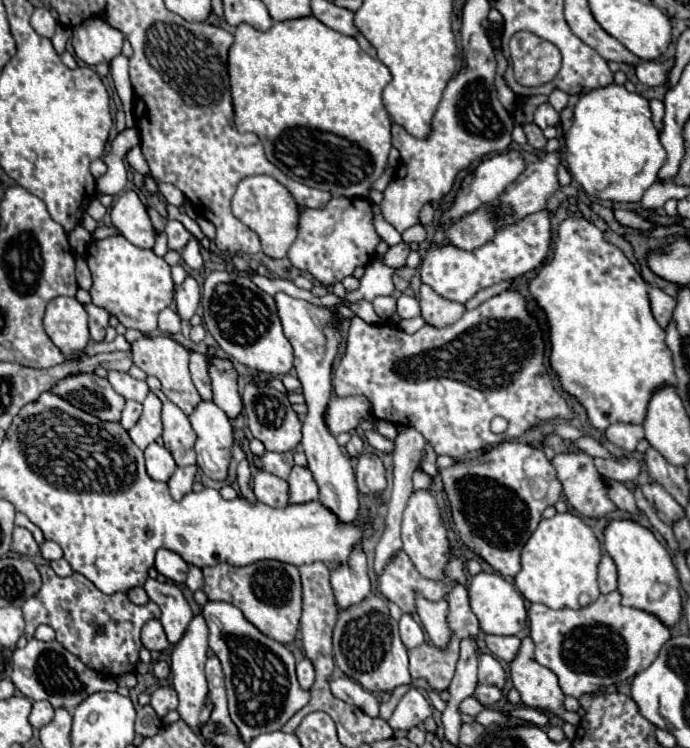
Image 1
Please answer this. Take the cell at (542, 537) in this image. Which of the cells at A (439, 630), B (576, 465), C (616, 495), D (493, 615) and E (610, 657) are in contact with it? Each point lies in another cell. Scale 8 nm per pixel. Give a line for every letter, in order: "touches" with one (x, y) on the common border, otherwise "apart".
A: apart
B: touches (577, 513)
C: apart
D: touches (519, 591)
E: touches (553, 607)

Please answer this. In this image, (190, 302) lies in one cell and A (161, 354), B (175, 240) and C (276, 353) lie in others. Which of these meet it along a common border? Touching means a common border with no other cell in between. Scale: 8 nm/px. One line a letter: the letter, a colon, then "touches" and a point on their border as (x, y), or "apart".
A: apart
B: apart
C: touches (200, 297)

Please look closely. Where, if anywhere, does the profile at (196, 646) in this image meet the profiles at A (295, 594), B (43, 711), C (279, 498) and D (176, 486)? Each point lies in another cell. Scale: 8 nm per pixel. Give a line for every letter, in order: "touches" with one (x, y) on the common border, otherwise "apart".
A: apart
B: apart
C: apart
D: apart

